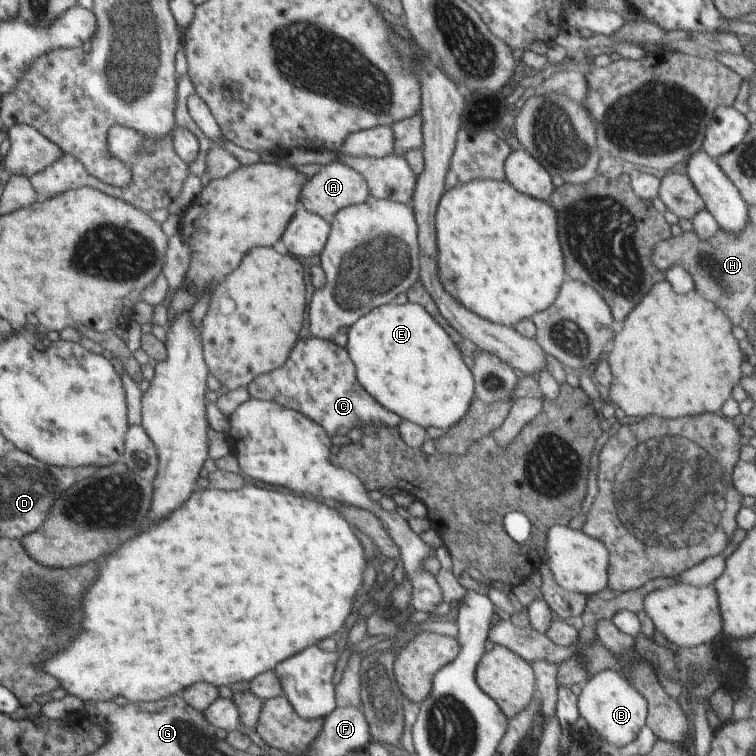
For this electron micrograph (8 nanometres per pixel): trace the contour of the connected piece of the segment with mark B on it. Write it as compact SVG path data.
M604 669L596 675L592 675L586 683L582 684L582 692L577 697L579 714L586 722L596 730L608 744L615 745L616 747L624 747L636 741L639 733L645 728L649 714L649 705L644 694L634 687L631 682L624 675L621 675L614 669Z

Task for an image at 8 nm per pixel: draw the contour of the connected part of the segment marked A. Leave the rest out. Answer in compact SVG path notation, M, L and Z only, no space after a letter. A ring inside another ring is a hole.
M339 161L332 162L326 166L322 166L317 174L309 178L309 182L305 184L300 192L299 204L310 213L315 213L321 218L332 223L334 216L342 209L359 203L366 203L371 198L366 180L358 171L347 166L346 163Z

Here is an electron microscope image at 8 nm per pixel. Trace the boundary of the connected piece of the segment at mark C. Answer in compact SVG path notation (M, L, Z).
M311 336L307 340L298 340L282 367L259 375L247 390L254 399L276 402L278 405L305 415L313 422L319 423L330 437L346 435L350 429L360 428L361 423L371 427L398 427L402 419L376 403L376 400L357 382L353 369L352 360L345 348L338 347L333 340L324 341Z

